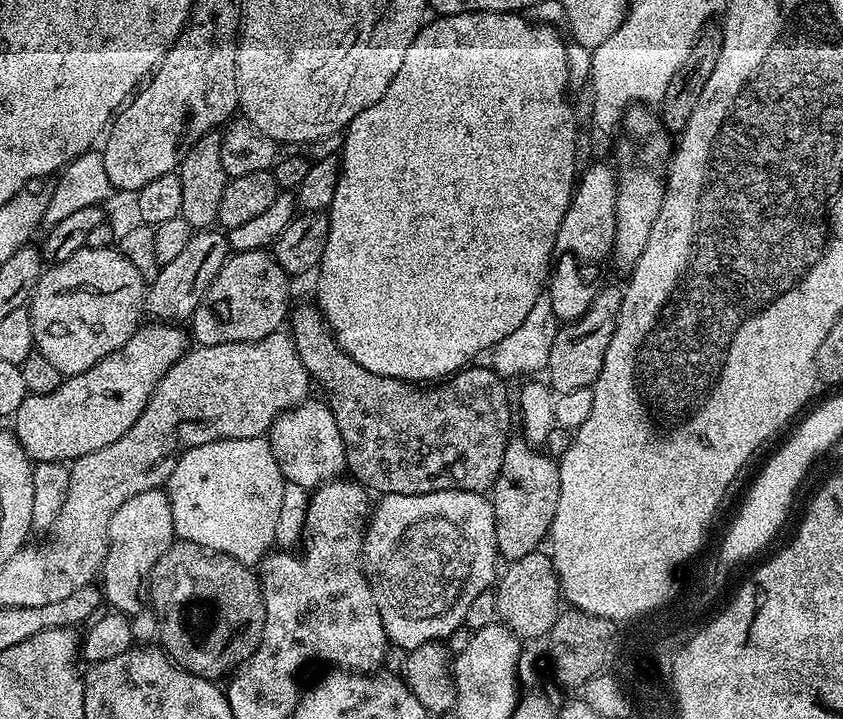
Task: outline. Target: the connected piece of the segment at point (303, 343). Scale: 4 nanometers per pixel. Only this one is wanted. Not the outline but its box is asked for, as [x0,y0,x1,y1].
[290,303,514,494]

